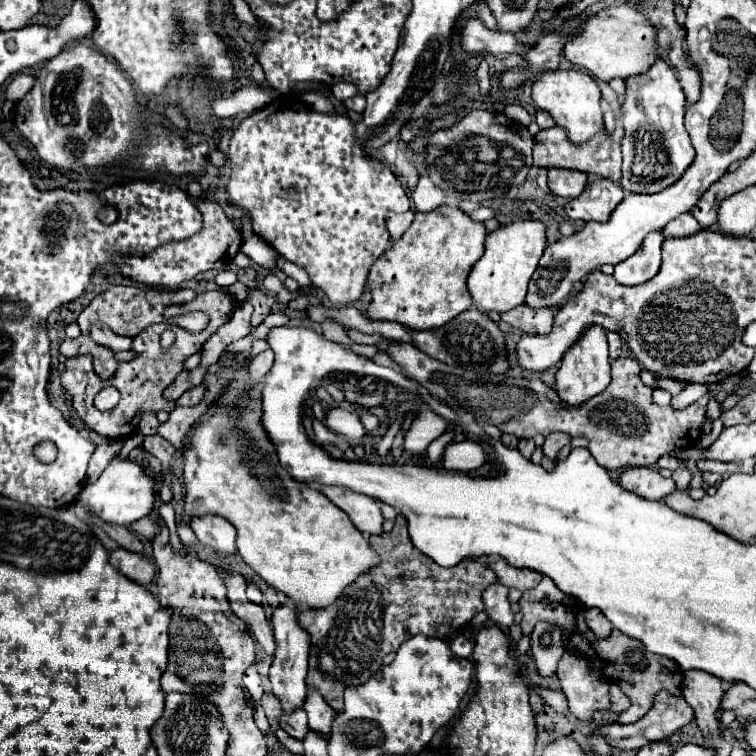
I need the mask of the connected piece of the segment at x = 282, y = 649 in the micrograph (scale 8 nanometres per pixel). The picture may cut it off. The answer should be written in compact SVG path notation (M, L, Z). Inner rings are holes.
M278 606L272 612L272 628L276 638L276 654L274 664L270 668L272 692L280 698L282 710L294 710L302 706L306 698L306 672L308 672L308 656L310 656L310 634L298 624L298 610L288 606Z

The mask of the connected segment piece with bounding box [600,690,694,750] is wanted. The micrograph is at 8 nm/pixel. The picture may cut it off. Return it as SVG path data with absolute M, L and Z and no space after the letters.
M662 690L662 692L658 692L658 696L654 700L654 706L650 708L650 712L644 718L640 718L634 724L608 724L608 726L602 726L600 732L606 736L606 740L610 740L612 748L638 750L638 748L648 746L652 742L660 742L660 740L670 738L678 728L686 726L692 720L694 720L694 710L684 700L684 696L674 696L674 694L666 692L666 690Z

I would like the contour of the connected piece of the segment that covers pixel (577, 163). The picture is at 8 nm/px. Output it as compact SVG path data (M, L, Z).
M552 126L548 130L540 130L534 136L534 166L574 168L574 170L582 170L586 174L610 178L614 184L620 184L620 180L622 180L620 144L614 144L612 138L606 136L606 132L600 132L598 136L594 136L594 140L590 144L576 146L576 144L570 144L570 140L566 140L566 132L562 132L562 128L558 128L558 126Z

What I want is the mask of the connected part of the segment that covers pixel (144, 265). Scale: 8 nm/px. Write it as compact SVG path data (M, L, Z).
M200 204L200 212L204 216L204 226L198 234L194 234L188 240L182 242L170 242L164 244L160 248L156 248L154 252L146 254L142 258L134 258L134 260L122 260L120 262L120 270L124 276L144 282L144 284L158 284L158 286L180 286L182 282L194 278L200 272L206 272L210 268L218 268L218 262L222 260L222 266L226 266L230 262L230 250L236 254L242 246L242 236L238 232L238 228L232 224L232 220L224 214L224 210L218 204Z

